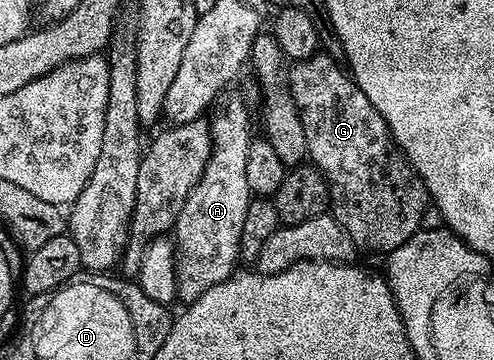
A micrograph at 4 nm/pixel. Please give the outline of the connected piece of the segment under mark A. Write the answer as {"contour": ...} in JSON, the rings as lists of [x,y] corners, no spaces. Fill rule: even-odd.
{"contour":[[[226,99],[219,104],[220,112],[210,119],[210,161],[198,185],[194,185],[190,197],[185,201],[174,228],[176,293],[181,300],[184,298],[185,304],[202,297],[206,289],[214,289],[214,285],[231,279],[240,259],[242,221],[246,221],[246,209],[250,202],[246,185],[246,157],[250,142],[248,107],[240,99]]]}

